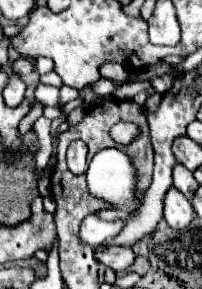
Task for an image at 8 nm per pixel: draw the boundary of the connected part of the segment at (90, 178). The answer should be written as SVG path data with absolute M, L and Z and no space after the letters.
M107 147L95 153L95 157L89 163L87 169L87 189L93 197L105 201L111 209L129 209L129 215L133 215L141 207L141 197L145 191L139 193L137 189L137 171L131 161L131 157L119 149L119 147Z

